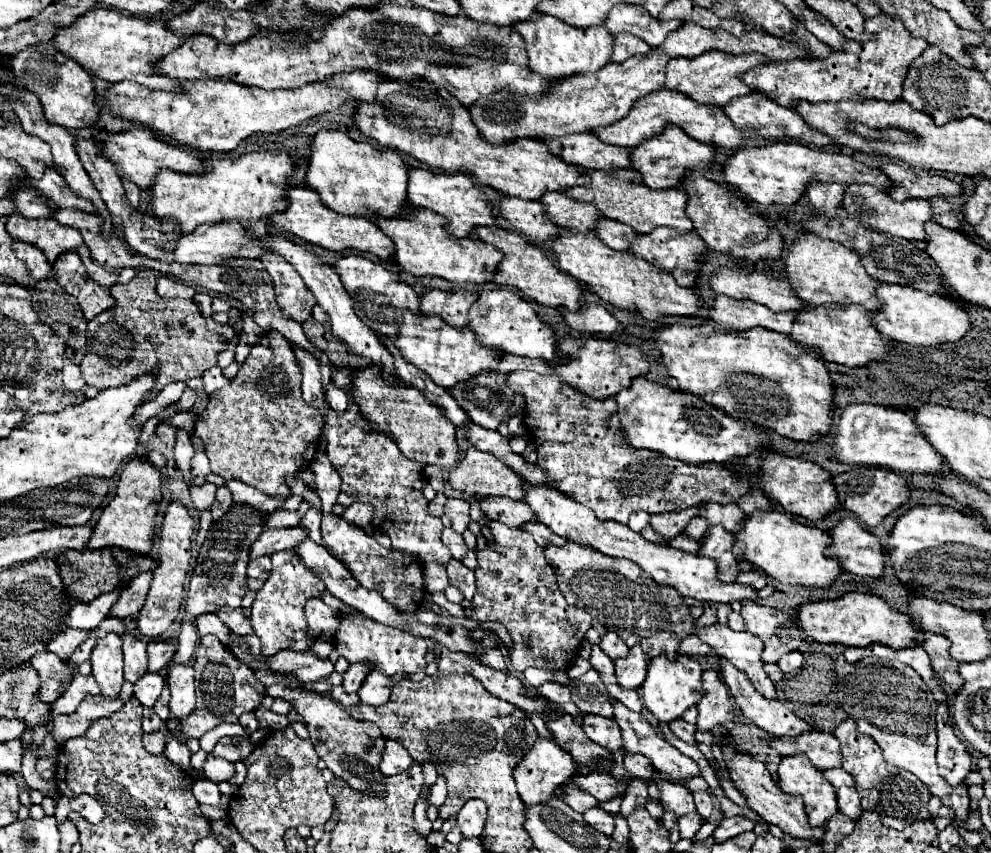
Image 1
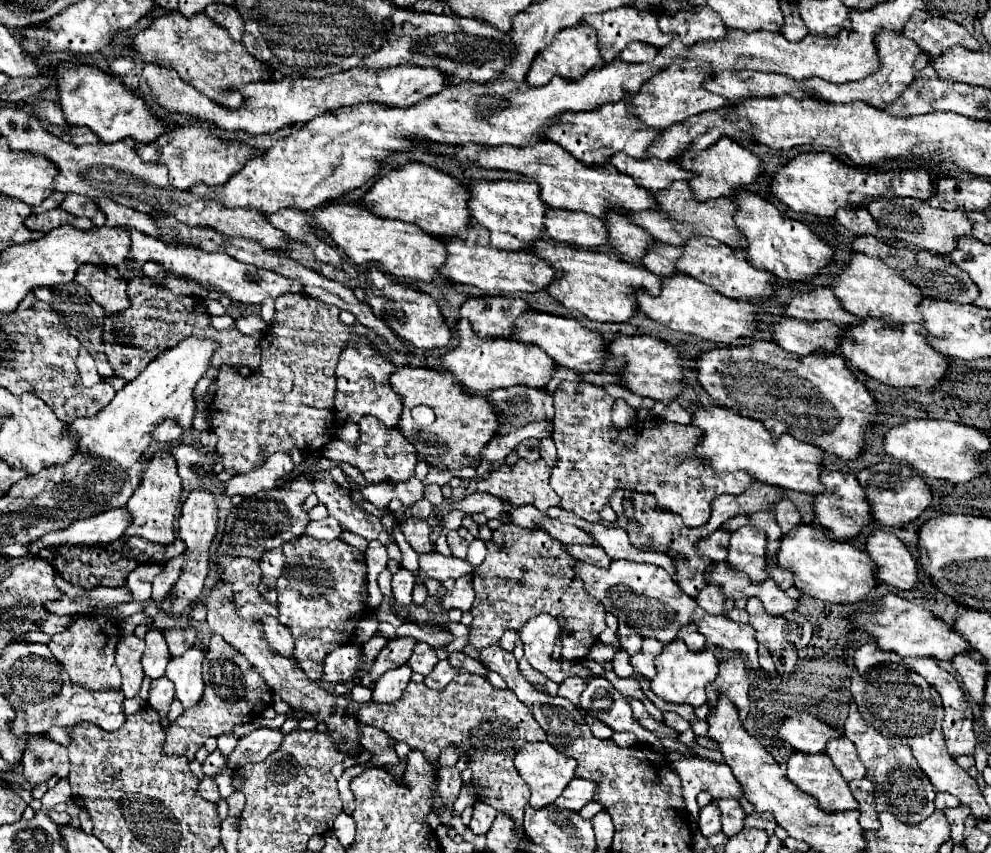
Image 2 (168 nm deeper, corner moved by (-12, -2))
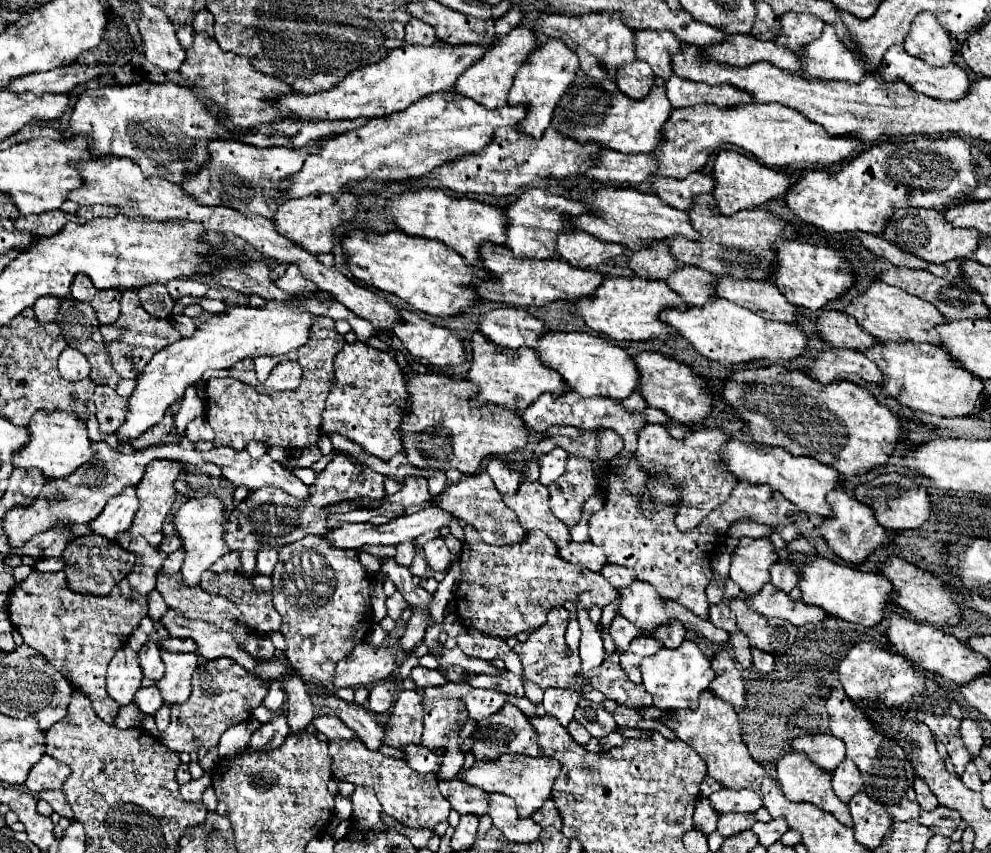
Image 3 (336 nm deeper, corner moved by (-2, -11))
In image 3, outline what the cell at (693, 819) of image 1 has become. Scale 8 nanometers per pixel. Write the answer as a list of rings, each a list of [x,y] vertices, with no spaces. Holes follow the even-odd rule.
[[[698,798],[696,802],[696,810],[694,810],[694,826],[702,832],[702,834],[710,834],[716,830],[718,824],[718,812],[714,812],[712,804],[708,798]]]

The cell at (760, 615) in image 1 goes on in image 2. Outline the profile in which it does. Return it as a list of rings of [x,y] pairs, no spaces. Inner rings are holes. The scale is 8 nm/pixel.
[[[756,597],[748,599],[746,611],[750,615],[750,625],[756,629],[758,643],[768,651],[804,649],[812,639],[814,629],[802,615],[768,615]]]

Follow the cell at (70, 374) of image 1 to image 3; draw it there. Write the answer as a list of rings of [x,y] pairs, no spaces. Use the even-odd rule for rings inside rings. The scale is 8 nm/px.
[[[66,346],[58,358],[58,370],[64,380],[84,380],[90,374],[90,364],[82,352]]]

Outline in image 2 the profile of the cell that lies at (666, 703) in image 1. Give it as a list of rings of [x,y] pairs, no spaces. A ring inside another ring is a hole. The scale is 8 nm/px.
[[[674,639],[670,645],[664,647],[664,651],[656,657],[656,677],[652,679],[652,691],[668,701],[668,703],[688,703],[692,707],[700,707],[706,703],[706,685],[712,683],[718,675],[718,661],[710,651],[688,651],[686,645],[680,639]]]

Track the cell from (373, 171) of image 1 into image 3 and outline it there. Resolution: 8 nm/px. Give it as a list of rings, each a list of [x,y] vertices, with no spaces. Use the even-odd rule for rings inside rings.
[[[424,188],[418,192],[398,194],[388,202],[386,214],[408,236],[422,236],[422,238],[440,240],[450,250],[458,252],[466,260],[466,264],[474,264],[480,260],[478,248],[484,242],[498,244],[498,246],[502,246],[506,242],[506,238],[504,238],[506,236],[504,210],[490,206],[490,204],[484,204],[484,202],[468,200],[468,198],[452,198],[452,196],[444,194],[442,190]]]

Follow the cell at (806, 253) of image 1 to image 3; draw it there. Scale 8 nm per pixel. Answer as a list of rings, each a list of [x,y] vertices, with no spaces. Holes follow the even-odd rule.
[[[880,280],[872,282],[872,286],[858,294],[858,298],[848,306],[846,314],[854,316],[858,324],[870,332],[878,340],[892,340],[892,342],[930,342],[934,346],[942,346],[940,336],[936,332],[938,324],[946,324],[948,320],[926,300],[920,300],[896,286],[888,286]]]

